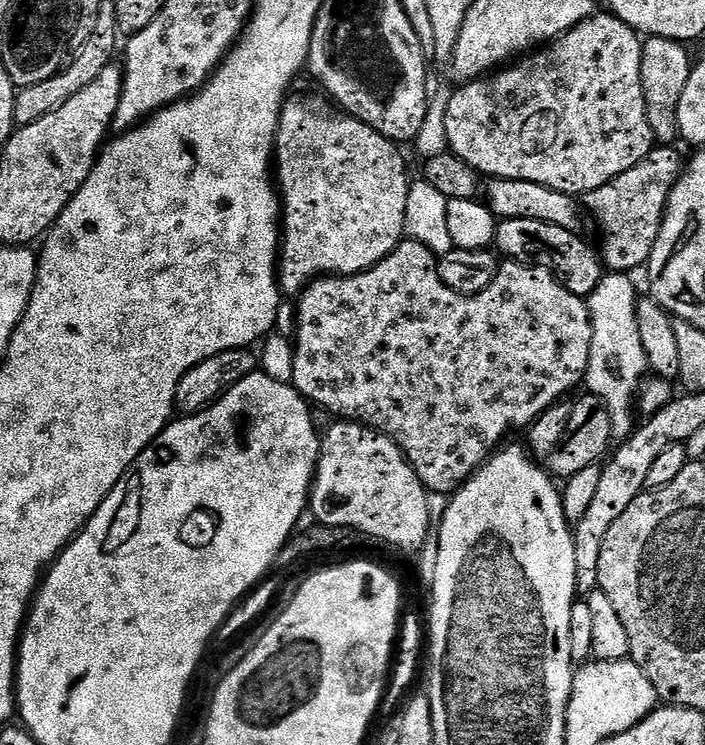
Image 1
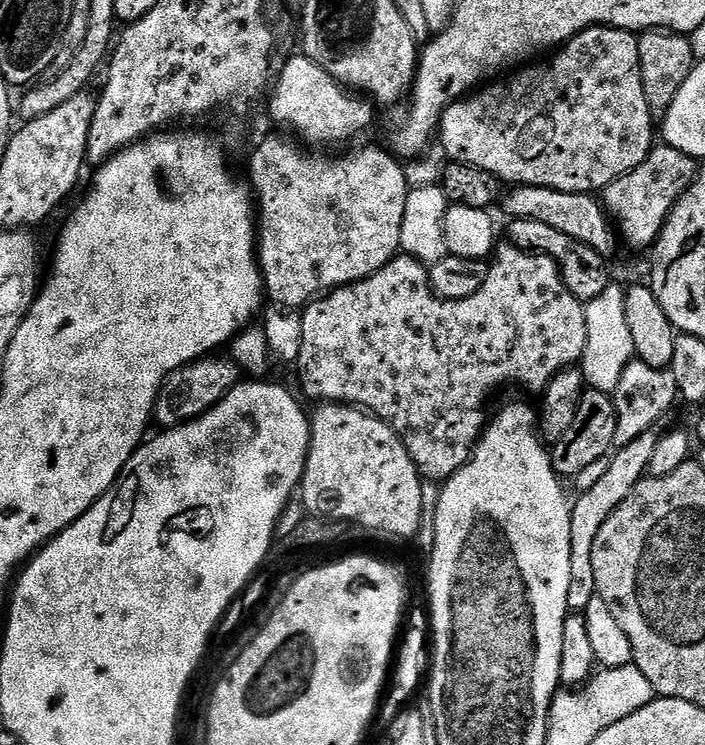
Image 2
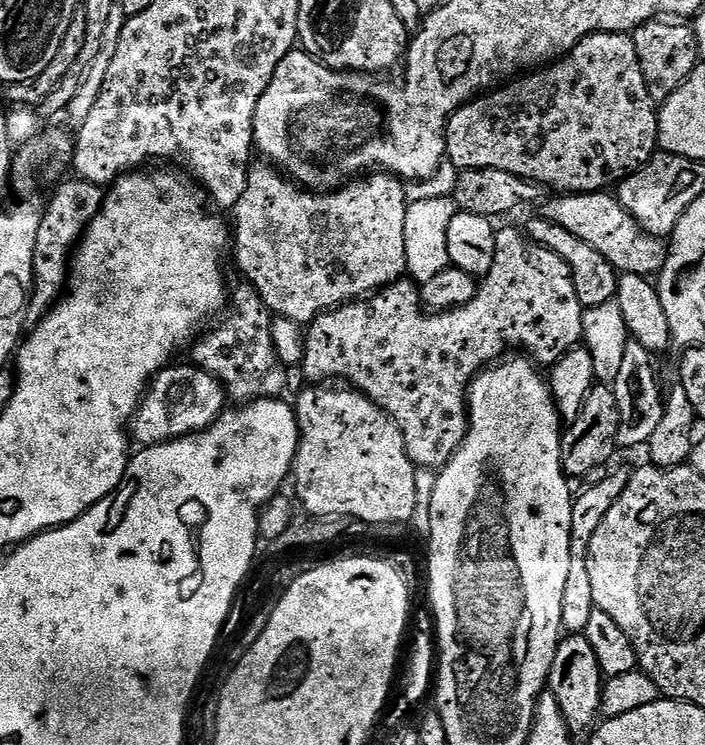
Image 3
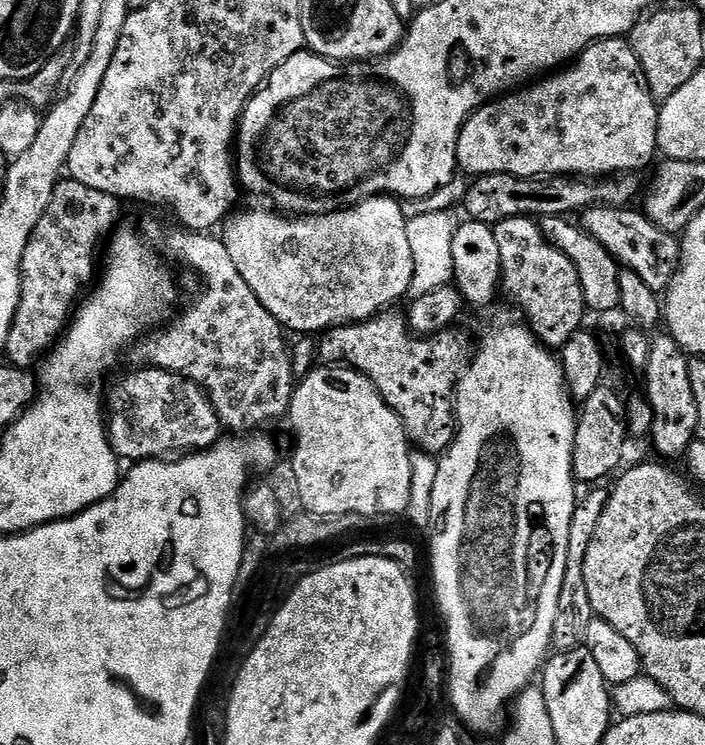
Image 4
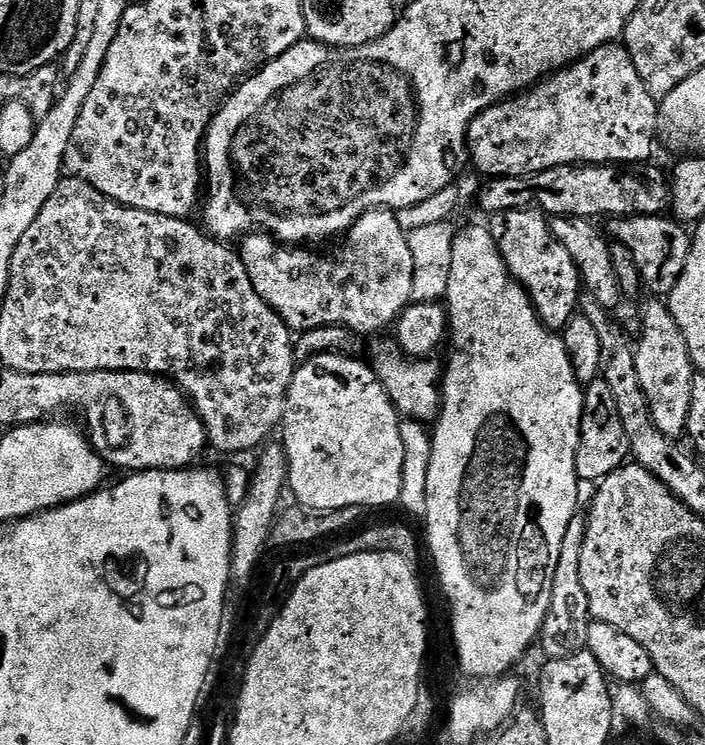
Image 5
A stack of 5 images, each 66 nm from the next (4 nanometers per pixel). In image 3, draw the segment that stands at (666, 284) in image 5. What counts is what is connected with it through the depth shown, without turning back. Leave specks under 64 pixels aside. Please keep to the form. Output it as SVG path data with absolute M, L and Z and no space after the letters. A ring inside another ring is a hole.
M611 191L556 194L553 197L553 200L548 198L543 201L543 219L570 230L582 238L582 242L594 246L594 250L598 250L598 254L602 254L602 258L606 258L617 273L659 277L668 257L667 243L661 237L651 236L642 230L640 223L622 207Z

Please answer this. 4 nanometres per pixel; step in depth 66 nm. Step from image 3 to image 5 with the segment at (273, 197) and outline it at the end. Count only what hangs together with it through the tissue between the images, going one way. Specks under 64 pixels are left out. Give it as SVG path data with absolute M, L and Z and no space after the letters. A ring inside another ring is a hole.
M377 210L368 212L358 220L353 228L349 228L343 237L344 244L337 246L333 252L328 252L325 256L319 256L313 249L308 246L281 246L273 237L258 231L243 237L242 243L238 248L240 261L246 266L246 274L250 274L250 282L254 286L254 290L258 290L258 294L270 307L286 321L288 327L293 333L312 332L315 328L353 328L356 332L361 332L364 336L372 336L375 332L380 332L383 328L391 329L399 320L404 309L408 307L412 301L412 289L414 283L414 255L411 254L410 242L408 241L409 233L399 225L397 213L392 210Z

